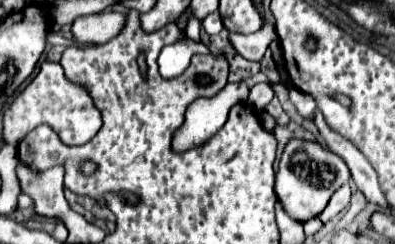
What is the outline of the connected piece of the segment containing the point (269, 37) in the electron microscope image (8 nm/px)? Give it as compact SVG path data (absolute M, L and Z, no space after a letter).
M265 19L265 27L257 33L251 35L239 35L239 33L231 33L229 41L233 43L236 51L245 59L250 61L261 61L269 43L275 39L275 27L271 25L269 19Z

